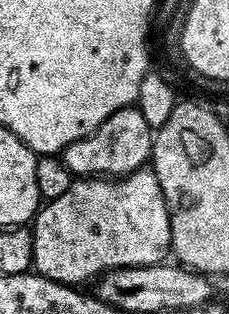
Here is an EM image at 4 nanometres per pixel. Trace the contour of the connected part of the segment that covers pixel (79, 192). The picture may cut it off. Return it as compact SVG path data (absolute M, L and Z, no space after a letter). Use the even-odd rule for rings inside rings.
M146 166L130 172L127 176L120 178L77 178L72 181L58 197L42 203L37 210L37 215L31 221L31 231L33 234L33 267L32 271L38 276L46 276L48 280L54 280L56 284L67 284L70 286L85 286L88 282L96 281L98 276L105 272L110 272L116 268L130 268L131 266L151 266L160 264L170 255L171 252L171 222L169 221L169 211L167 202L163 198L163 190L159 186L159 178L153 172L152 167Z

